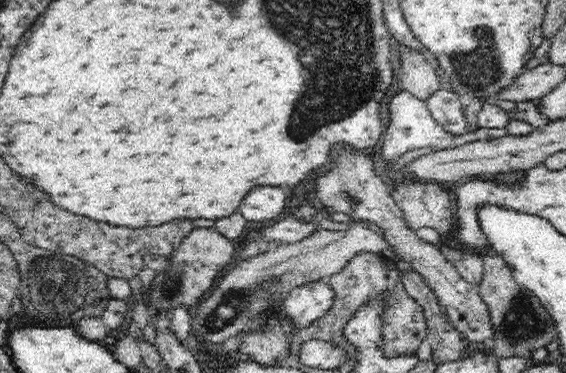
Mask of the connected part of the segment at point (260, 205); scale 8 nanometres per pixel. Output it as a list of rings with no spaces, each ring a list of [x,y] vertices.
[[[255,187],[243,197],[239,211],[247,221],[263,221],[281,214],[287,203],[288,190],[277,187]]]

